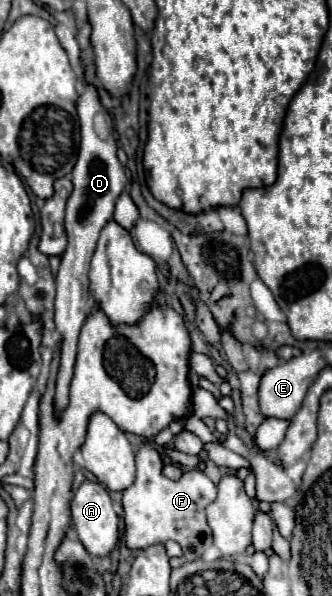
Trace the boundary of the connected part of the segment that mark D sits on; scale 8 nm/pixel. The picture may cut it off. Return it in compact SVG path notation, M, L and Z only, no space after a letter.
M83 21L83 27L79 29L77 41L81 45L81 65L83 65L83 85L85 93L79 97L77 113L81 123L81 147L79 157L73 167L73 193L67 201L67 217L65 217L65 229L69 235L67 251L61 257L61 267L57 273L57 299L55 299L55 327L61 337L61 349L59 349L59 371L55 381L55 417L61 415L61 411L69 403L69 383L73 379L73 367L75 367L75 355L77 355L77 341L79 331L87 317L87 301L89 301L89 263L91 255L95 251L95 243L99 239L101 229L111 221L113 207L121 191L127 187L127 175L123 171L123 165L117 159L117 145L111 137L111 117L107 115L105 107L99 103L97 91L91 83L95 77L95 65L93 65L93 51L89 43L91 27L87 21Z

